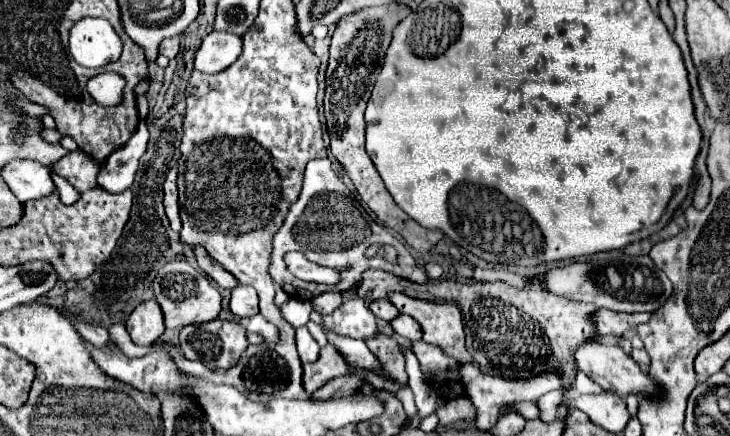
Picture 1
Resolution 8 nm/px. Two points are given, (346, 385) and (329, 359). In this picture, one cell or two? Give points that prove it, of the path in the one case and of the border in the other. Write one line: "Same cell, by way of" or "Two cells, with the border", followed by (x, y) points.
Two cells, with the border (309, 394), (314, 393), (314, 391), (320, 390), (328, 381), (331, 381), (336, 377), (351, 374)

